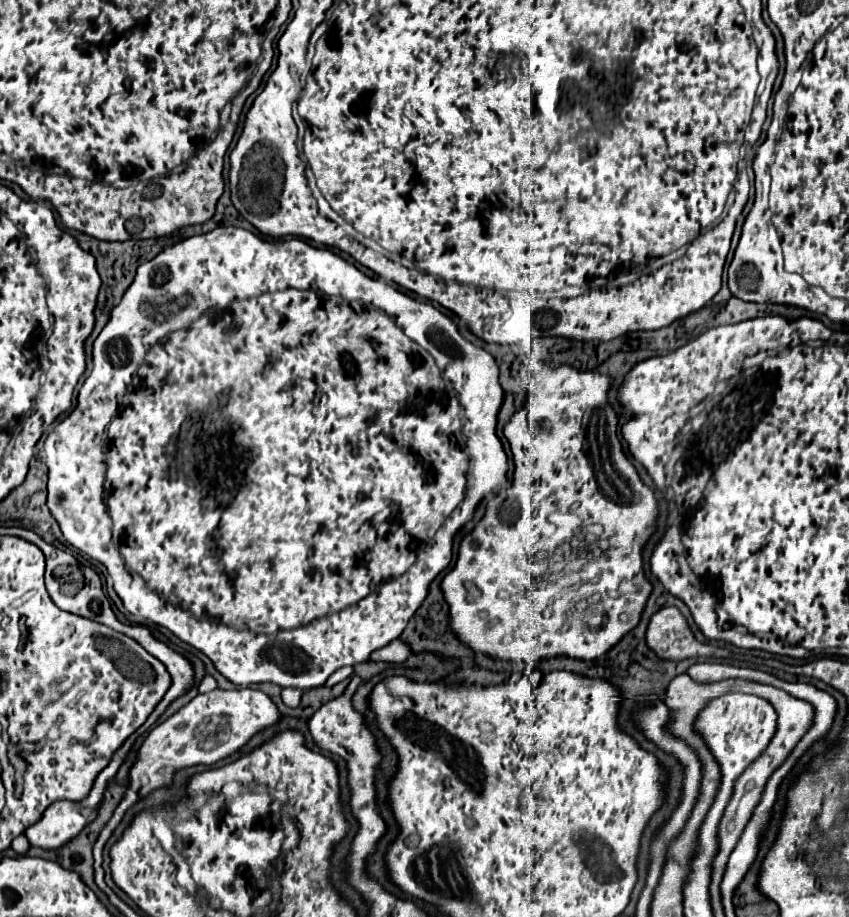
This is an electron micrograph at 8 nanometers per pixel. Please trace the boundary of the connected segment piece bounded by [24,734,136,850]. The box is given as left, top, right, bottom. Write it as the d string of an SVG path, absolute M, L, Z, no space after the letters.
M132 734L132 736L122 744L122 748L116 750L116 756L112 756L110 764L100 772L100 776L96 776L96 784L92 784L92 792L90 792L84 800L80 800L80 802L58 800L56 804L50 804L50 806L44 810L42 818L40 818L36 824L32 824L32 826L26 828L24 834L26 834L26 838L30 840L30 844L32 844L32 846L40 846L40 848L44 848L44 850L56 850L56 848L64 846L66 842L70 842L74 836L78 836L80 830L96 818L98 804L102 802L102 794L104 794L104 790L106 790L106 782L116 774L116 770L118 770L120 764L124 762L124 758L126 758L126 754L128 754L128 750L132 748L134 742L136 742L136 736Z

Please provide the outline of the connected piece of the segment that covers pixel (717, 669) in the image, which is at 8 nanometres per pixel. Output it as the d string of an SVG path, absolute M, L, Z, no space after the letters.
M696 662L686 670L686 674L696 682L716 682L724 678L744 678L744 676L768 676L768 672L756 668L742 668L720 662Z

